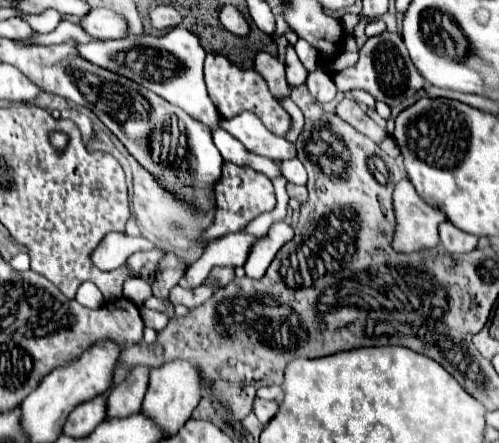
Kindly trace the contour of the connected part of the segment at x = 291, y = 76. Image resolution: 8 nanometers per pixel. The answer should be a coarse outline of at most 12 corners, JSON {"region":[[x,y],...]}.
{"region":[[294,47],[286,51],[286,81],[298,87],[308,71],[300,63]]}

